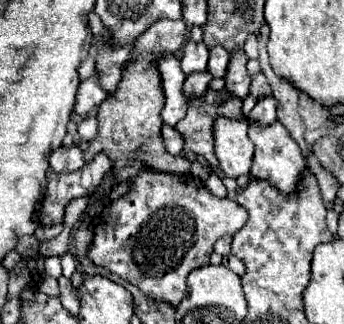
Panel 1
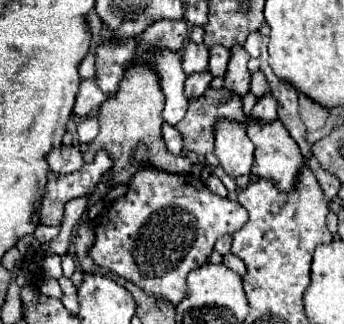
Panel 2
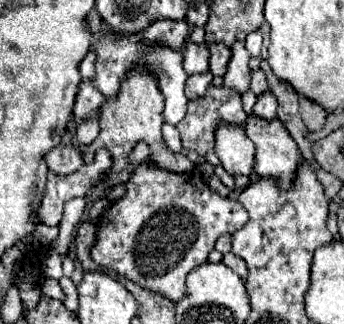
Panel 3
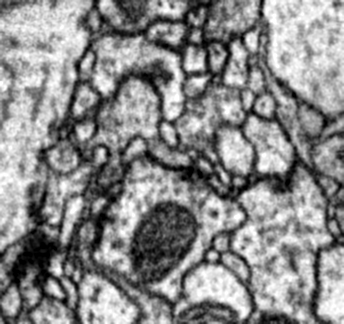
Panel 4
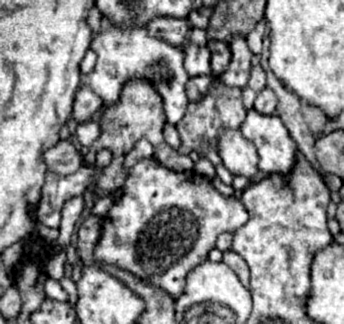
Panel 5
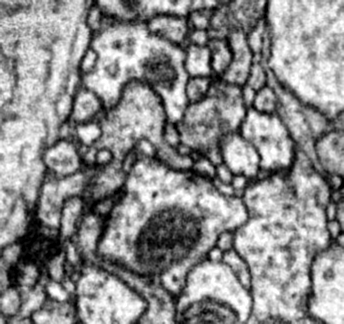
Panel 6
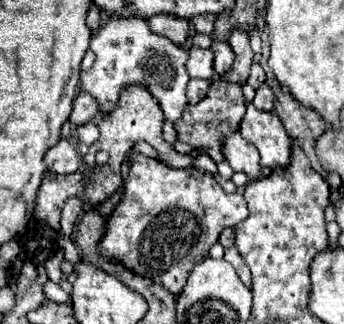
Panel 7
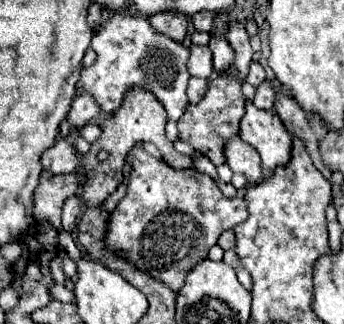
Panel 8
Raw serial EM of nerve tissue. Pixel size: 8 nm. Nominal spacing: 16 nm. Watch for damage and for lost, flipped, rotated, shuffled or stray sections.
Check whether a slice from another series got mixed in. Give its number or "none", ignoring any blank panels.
none

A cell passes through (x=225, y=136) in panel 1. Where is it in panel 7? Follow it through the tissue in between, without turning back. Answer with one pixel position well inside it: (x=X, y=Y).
(x=240, y=155)

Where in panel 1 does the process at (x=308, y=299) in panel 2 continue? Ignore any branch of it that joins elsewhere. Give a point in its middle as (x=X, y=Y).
(x=336, y=299)

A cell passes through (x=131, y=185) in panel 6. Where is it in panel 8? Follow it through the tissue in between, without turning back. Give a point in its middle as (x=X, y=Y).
(x=169, y=220)

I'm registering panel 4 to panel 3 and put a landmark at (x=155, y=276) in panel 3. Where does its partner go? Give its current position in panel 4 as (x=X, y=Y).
(x=153, y=280)

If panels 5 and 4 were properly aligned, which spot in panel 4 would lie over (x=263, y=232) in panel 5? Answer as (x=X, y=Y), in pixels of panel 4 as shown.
(x=262, y=232)

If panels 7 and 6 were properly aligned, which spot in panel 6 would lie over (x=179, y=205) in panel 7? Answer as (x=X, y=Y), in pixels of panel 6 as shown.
(x=178, y=207)

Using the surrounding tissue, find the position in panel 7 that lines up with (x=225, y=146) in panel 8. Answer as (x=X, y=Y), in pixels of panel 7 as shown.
(x=225, y=144)

